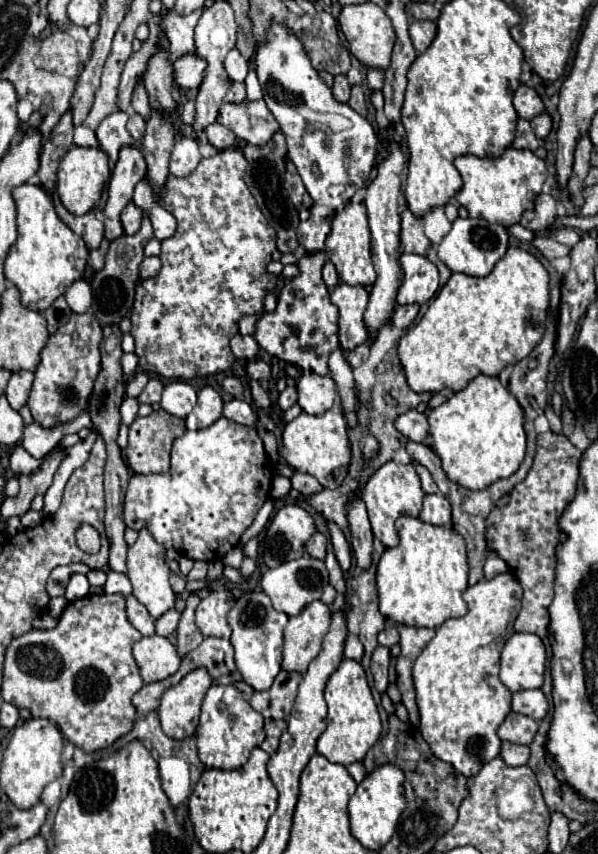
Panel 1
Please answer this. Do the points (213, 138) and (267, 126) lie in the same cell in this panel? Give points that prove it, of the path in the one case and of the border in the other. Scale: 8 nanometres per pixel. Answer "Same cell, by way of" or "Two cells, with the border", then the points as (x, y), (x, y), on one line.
Two cells, with the border (217, 121), (220, 122), (220, 124), (226, 126), (226, 128), (232, 130), (232, 132), (237, 136), (238, 142)

